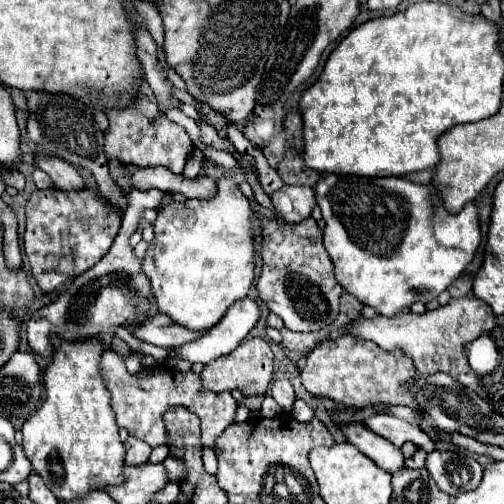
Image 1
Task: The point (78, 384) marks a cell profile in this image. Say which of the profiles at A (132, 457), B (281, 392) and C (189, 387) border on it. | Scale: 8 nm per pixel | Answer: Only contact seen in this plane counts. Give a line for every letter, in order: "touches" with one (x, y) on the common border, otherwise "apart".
A: touches (125, 454)
B: apart
C: touches (107, 389)

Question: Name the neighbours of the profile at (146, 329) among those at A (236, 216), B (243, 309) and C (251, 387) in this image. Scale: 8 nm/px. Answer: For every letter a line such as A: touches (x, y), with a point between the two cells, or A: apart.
A: touches (180, 325)
B: touches (188, 342)
C: apart

